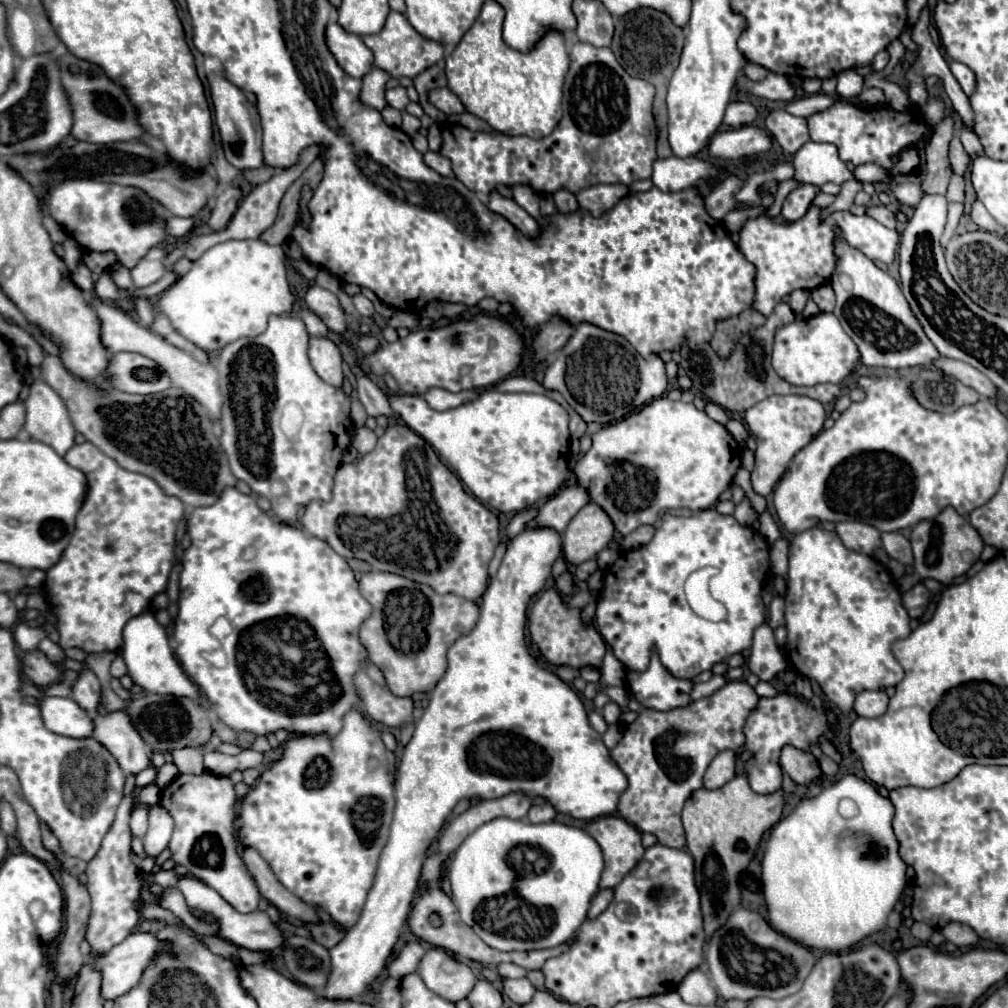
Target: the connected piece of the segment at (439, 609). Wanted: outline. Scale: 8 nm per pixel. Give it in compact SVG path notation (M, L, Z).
M370 571L358 583L362 597L372 605L372 613L360 625L358 637L368 651L368 659L384 673L388 689L396 697L432 691L446 671L448 647L474 629L478 605L458 595L438 595L428 585L392 573Z

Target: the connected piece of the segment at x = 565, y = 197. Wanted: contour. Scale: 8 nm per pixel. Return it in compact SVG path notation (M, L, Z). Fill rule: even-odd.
M566 189L556 191L552 197L554 197L554 203L556 203L556 207L558 207L560 211L576 211L576 207L578 207L576 195L570 193L570 191L566 191Z

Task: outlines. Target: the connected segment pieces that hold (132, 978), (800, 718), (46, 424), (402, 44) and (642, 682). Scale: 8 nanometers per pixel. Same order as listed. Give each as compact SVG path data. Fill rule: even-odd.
M134 931L128 935L128 939L124 939L122 943L114 945L108 953L98 955L94 959L94 969L102 973L102 987L100 987L100 995L102 999L116 999L118 995L122 995L124 991L136 987L136 983L140 981L140 975L144 973L144 967L150 963L150 959L158 953L158 951L168 951L168 943L158 941L154 935L148 933L140 933Z
M780 693L772 699L760 699L756 711L748 717L748 723L744 727L746 733L746 749L754 753L754 757L746 763L746 775L752 783L754 791L768 793L776 791L776 787L782 785L782 771L778 763L778 753L780 747L786 743L792 743L794 747L800 747L802 751L808 751L812 743L818 741L820 735L830 735L830 725L836 723L836 717L832 713L824 713L816 707L812 707L806 699L802 697L792 697L786 693Z
M44 381L30 385L24 429L32 439L50 445L62 457L74 445L76 437L76 429L68 417L64 401Z
M390 11L386 25L382 27L380 33L366 35L366 37L362 37L362 41L374 53L374 67L386 71L390 77L396 77L396 79L398 77L416 77L424 69L436 65L444 57L444 47L436 41L428 41L428 39L420 37L414 31L414 27L408 23L408 19L398 11Z
M652 651L650 665L646 671L628 671L626 675L626 689L628 693L646 709L656 711L672 711L676 707L690 705L690 679L678 679L670 675L660 659L658 653Z

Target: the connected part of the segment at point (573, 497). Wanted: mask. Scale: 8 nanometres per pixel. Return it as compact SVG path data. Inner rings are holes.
M576 483L576 485L568 485L564 489L560 489L552 499L548 499L542 507L540 513L534 521L528 523L528 527L552 527L556 531L564 531L566 525L570 523L570 519L590 501L588 491Z

